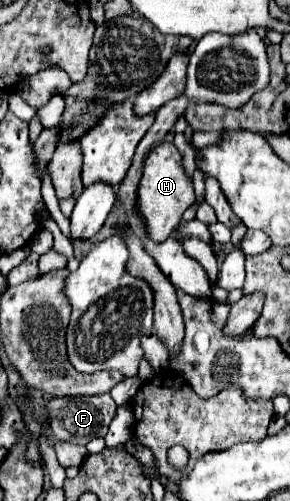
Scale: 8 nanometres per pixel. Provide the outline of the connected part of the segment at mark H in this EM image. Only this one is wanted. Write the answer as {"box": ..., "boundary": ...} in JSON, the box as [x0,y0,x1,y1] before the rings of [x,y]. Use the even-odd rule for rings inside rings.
{"box":[137,143,195,241],"boundary":[[[161,143],[149,151],[137,191],[137,201],[139,201],[139,211],[147,221],[149,235],[153,235],[153,239],[157,241],[169,237],[175,231],[177,223],[181,221],[185,209],[195,203],[193,179],[185,173],[183,155],[173,143]]]}

